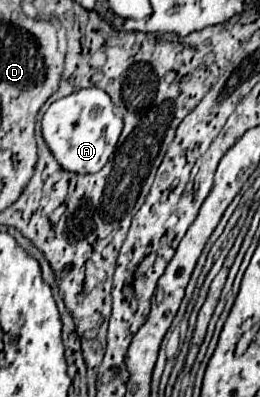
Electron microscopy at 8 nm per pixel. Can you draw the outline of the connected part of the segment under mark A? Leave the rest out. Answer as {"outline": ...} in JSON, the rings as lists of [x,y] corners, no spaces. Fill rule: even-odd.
{"outline":[[[86,88],[50,104],[42,118],[42,136],[64,170],[88,174],[98,172],[112,156],[118,136],[122,132],[122,118],[114,114],[110,96],[100,88]]]}

